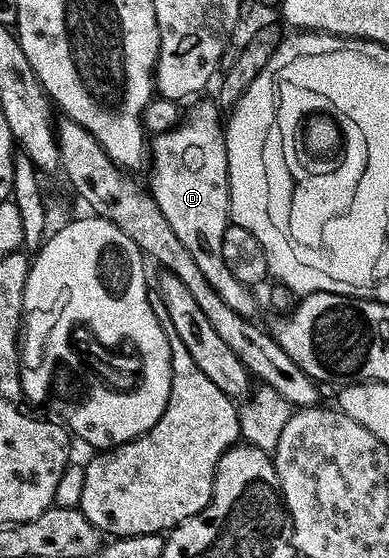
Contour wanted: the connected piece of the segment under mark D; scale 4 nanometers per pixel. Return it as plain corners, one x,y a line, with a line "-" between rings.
217,101
197,102
193,103
195,106
190,111
185,111
178,125
162,134
153,135
148,150
148,193
159,206
169,227
176,232
177,239
196,260
200,273
219,293
220,299
234,313
254,320
258,314
255,291
236,280
228,264
224,264
224,232
232,222
224,118

